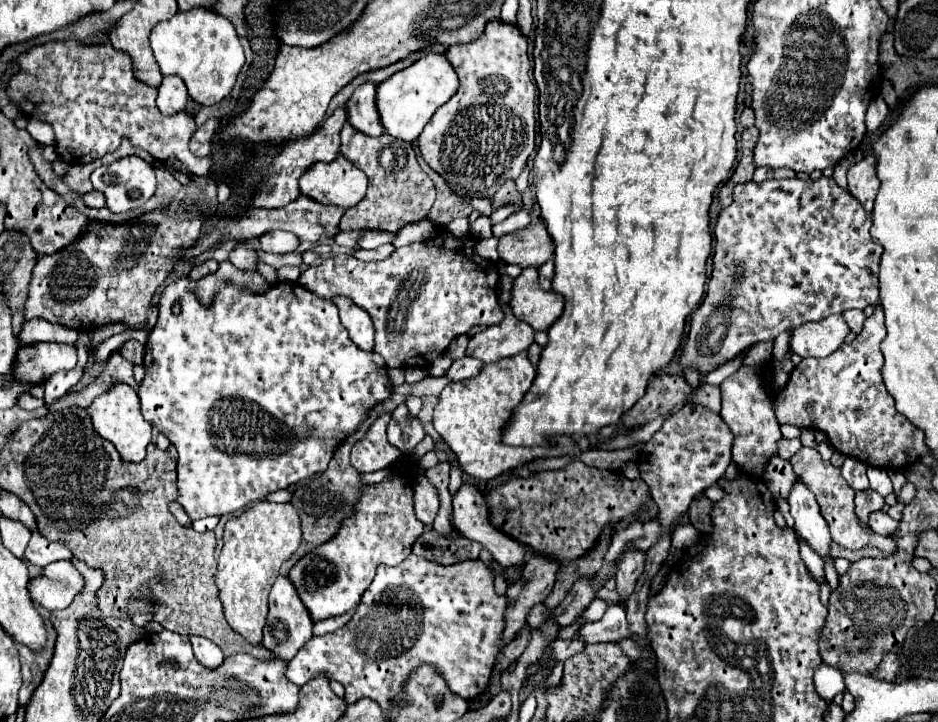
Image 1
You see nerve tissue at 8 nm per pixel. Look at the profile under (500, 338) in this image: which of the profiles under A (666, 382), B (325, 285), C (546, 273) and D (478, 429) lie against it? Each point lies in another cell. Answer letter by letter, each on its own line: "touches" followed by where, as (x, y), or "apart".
A: apart
B: touches (503, 313)
C: apart
D: touches (507, 357)

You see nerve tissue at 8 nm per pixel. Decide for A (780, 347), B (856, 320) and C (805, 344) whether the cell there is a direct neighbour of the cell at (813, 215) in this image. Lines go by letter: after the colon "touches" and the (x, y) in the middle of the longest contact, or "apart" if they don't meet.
A: touches (780, 334)
B: touches (851, 309)
C: touches (816, 320)

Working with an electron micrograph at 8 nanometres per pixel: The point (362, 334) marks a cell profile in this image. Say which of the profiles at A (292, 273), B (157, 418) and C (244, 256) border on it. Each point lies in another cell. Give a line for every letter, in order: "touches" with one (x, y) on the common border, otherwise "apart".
A: apart
B: touches (347, 330)
C: apart

